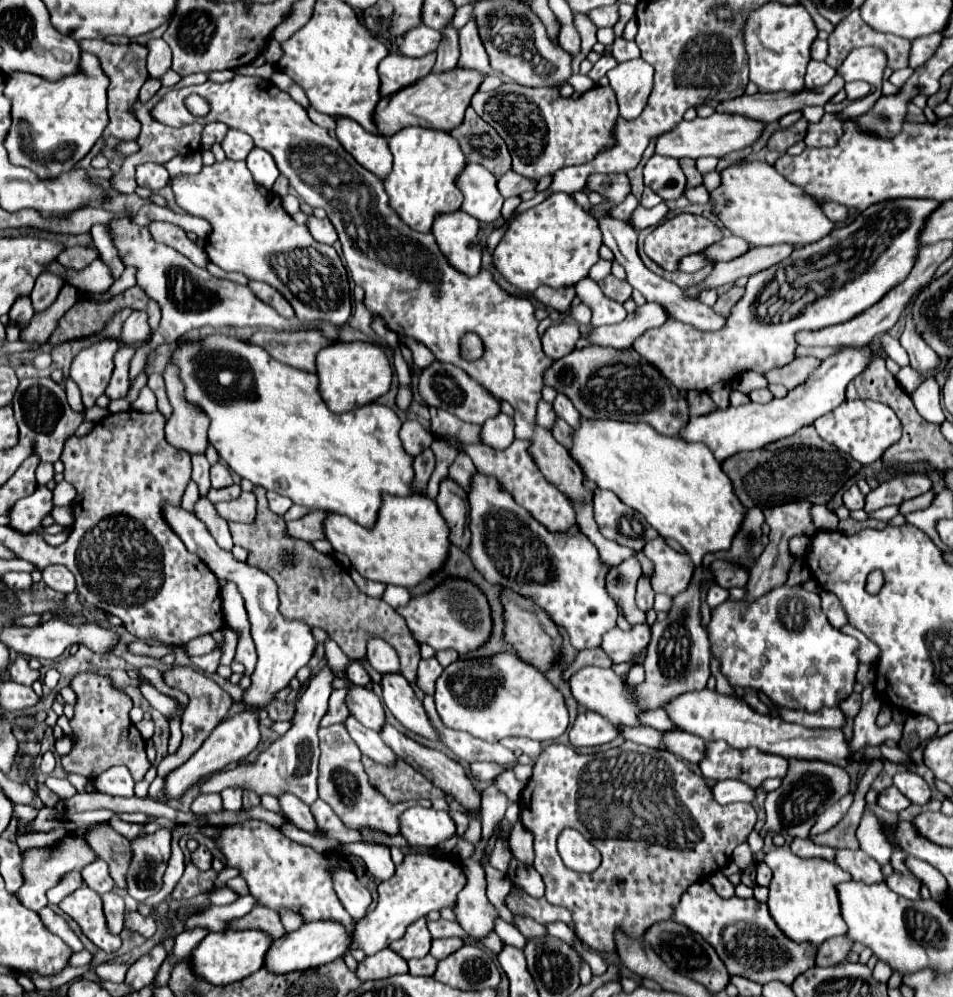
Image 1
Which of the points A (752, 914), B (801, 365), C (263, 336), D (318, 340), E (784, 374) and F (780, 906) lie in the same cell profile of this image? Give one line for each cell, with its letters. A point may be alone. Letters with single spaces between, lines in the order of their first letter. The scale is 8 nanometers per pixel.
A
B E
C D
F

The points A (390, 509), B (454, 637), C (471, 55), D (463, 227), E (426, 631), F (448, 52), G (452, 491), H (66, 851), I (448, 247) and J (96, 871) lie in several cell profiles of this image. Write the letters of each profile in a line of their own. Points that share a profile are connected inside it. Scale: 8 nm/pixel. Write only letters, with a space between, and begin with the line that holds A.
A
B E
C
D I
F
G
H
J

